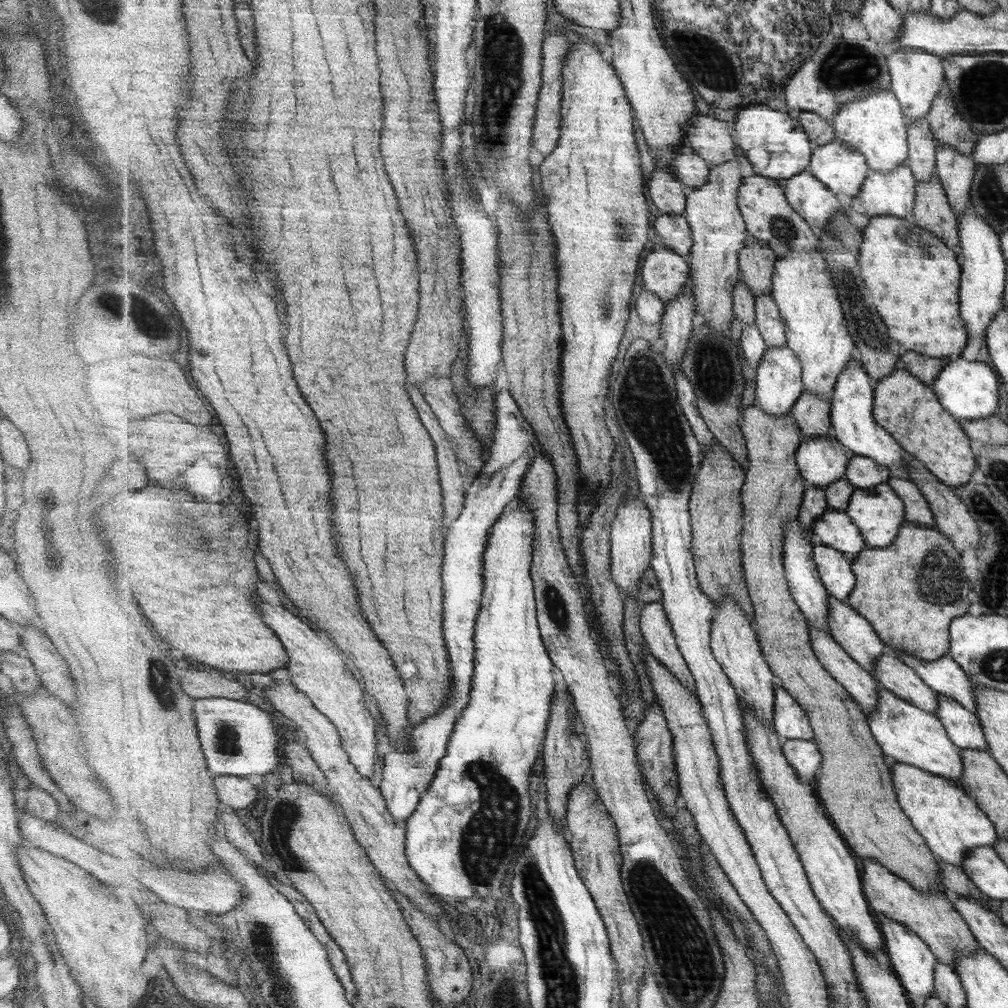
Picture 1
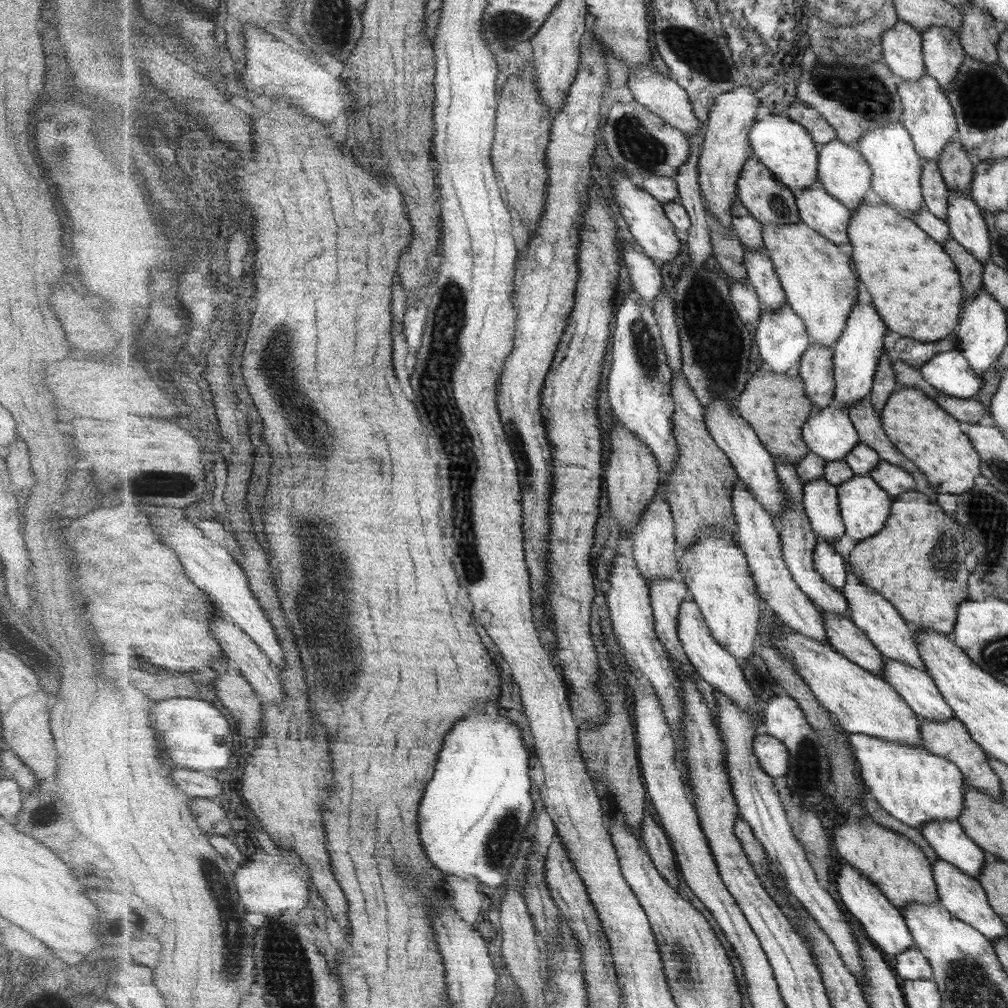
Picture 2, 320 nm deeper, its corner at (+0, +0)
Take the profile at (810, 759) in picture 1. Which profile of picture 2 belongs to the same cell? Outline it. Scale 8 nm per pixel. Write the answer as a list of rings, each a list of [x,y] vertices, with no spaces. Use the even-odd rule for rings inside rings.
[[[760,732],[754,740],[754,751],[761,762],[762,769],[769,776],[785,776],[790,772],[791,755],[782,740],[771,736],[767,732]]]

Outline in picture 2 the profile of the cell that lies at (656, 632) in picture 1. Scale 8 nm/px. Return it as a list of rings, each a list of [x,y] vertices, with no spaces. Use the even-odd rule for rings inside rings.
[[[663,494],[655,496],[655,500],[651,500],[647,512],[643,514],[643,520],[639,520],[636,527],[632,528],[633,538],[633,554],[638,560],[638,567],[642,570],[643,576],[648,580],[649,584],[655,579],[677,579],[684,582],[684,575],[680,571],[680,563],[677,562],[675,556],[675,548],[677,548],[676,526],[674,516],[672,515],[671,506],[665,500]]]

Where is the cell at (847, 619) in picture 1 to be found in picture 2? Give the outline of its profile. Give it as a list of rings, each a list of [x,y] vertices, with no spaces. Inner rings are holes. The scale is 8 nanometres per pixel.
[[[774,457],[774,459],[777,473],[779,473],[779,481],[783,483],[783,489],[785,489],[785,495],[787,495],[787,508],[785,508],[785,514],[783,514],[783,526],[782,531],[780,531],[783,542],[783,557],[799,588],[806,592],[811,600],[815,601],[815,604],[822,609],[823,613],[831,612],[831,614],[839,614],[839,616],[849,616],[847,597],[839,589],[827,584],[827,581],[815,566],[814,551],[819,542],[818,532],[814,531],[811,522],[809,522],[805,506],[803,506],[804,486],[799,480],[799,474],[797,474],[798,465],[781,457]]]

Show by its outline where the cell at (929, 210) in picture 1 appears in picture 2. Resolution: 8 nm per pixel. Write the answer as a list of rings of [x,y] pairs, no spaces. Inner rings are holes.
[[[952,236],[944,245],[962,276],[964,300],[974,298],[984,288],[984,264]]]

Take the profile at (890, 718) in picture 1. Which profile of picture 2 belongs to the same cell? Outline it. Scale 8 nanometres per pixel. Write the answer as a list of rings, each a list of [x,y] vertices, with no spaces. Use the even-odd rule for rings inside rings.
[[[784,623],[778,628],[778,635],[774,636],[772,644],[779,649],[786,660],[794,664],[797,672],[811,687],[819,702],[833,714],[842,730],[923,747],[922,717],[883,677],[849,660],[831,645],[805,636]]]

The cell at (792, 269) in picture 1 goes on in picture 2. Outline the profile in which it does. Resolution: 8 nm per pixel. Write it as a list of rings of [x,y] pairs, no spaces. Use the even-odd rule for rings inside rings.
[[[803,221],[786,225],[766,224],[763,236],[765,250],[774,262],[788,296],[786,302],[805,321],[813,343],[831,347],[843,334],[859,296],[852,255],[847,256],[838,244]]]

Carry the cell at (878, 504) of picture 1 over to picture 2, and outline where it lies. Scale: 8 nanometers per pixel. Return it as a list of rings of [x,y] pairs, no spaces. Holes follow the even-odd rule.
[[[855,476],[838,487],[839,501],[846,534],[858,542],[879,534],[891,516],[891,506],[895,498],[889,495],[871,476]]]

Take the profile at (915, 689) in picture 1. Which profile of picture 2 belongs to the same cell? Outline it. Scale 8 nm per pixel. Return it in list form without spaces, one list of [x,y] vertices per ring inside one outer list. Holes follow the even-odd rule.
[[[824,612],[823,619],[827,625],[828,641],[837,652],[843,653],[849,660],[884,678],[886,657],[871,642],[863,629],[859,629],[849,616]]]

